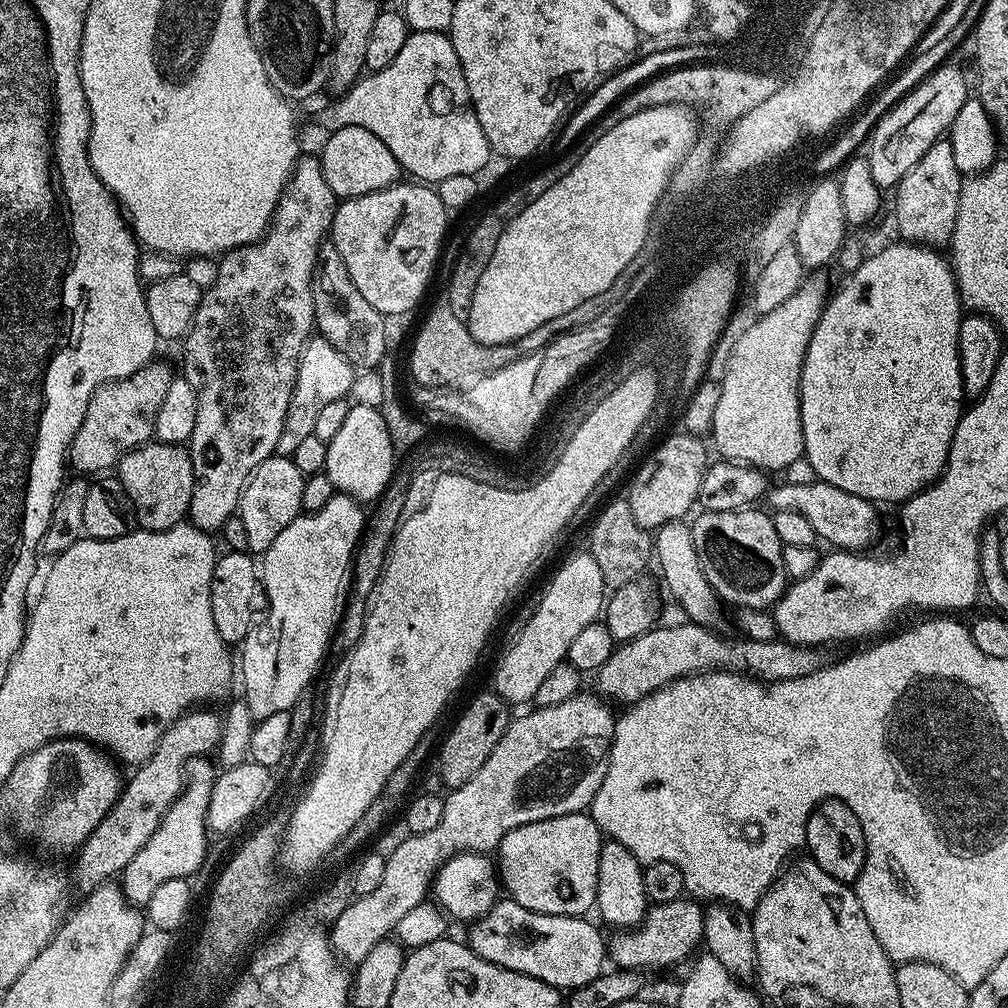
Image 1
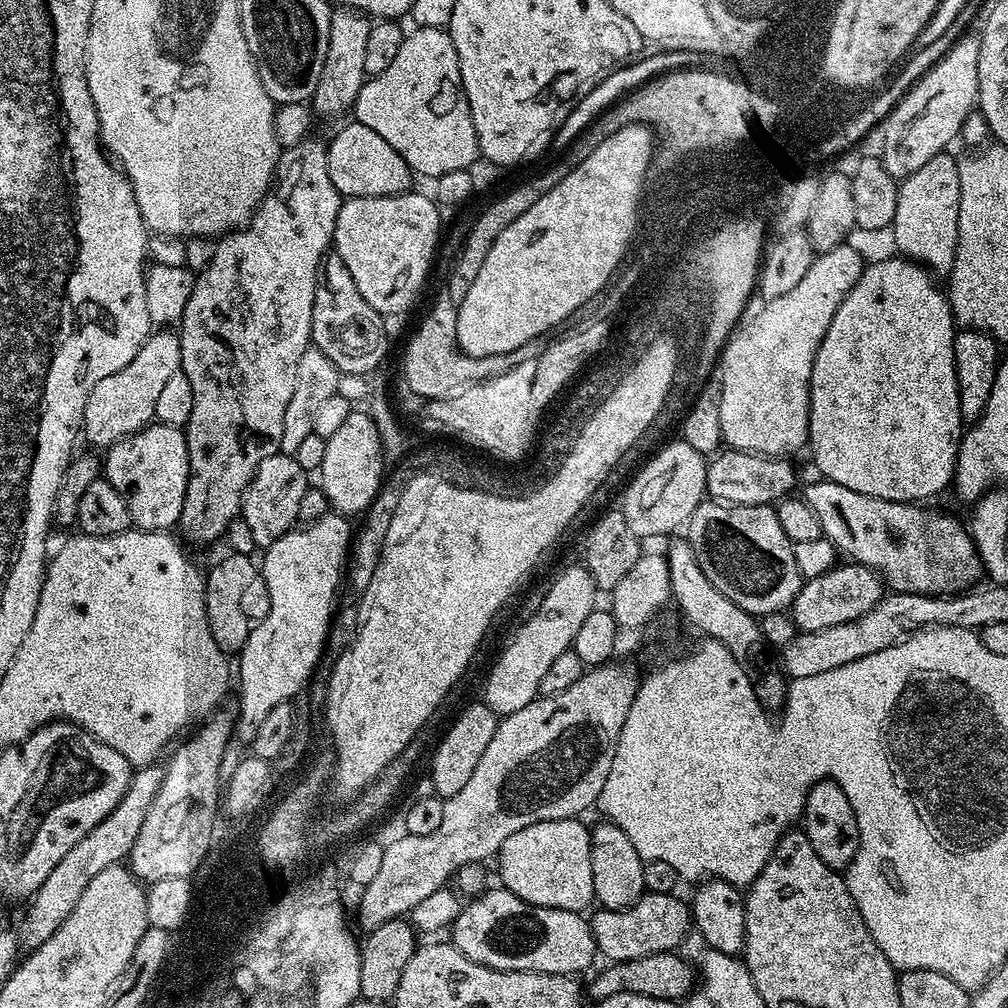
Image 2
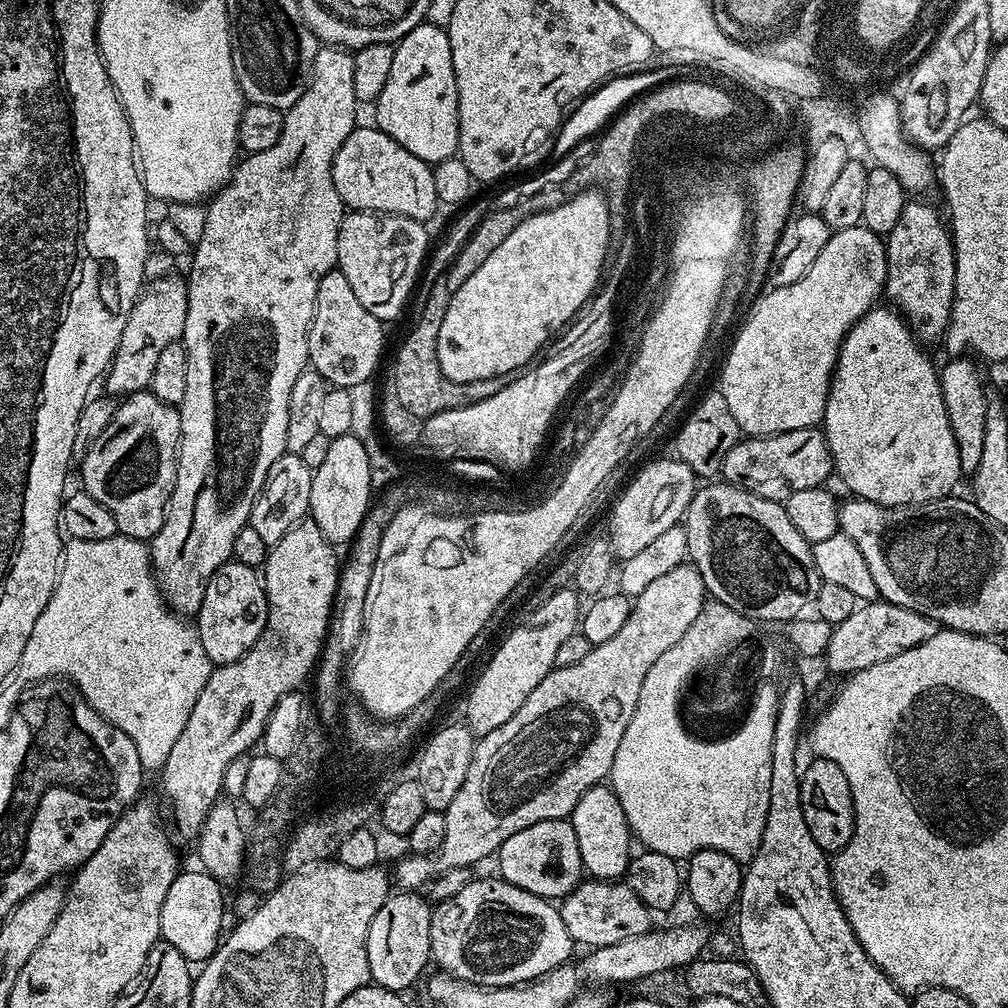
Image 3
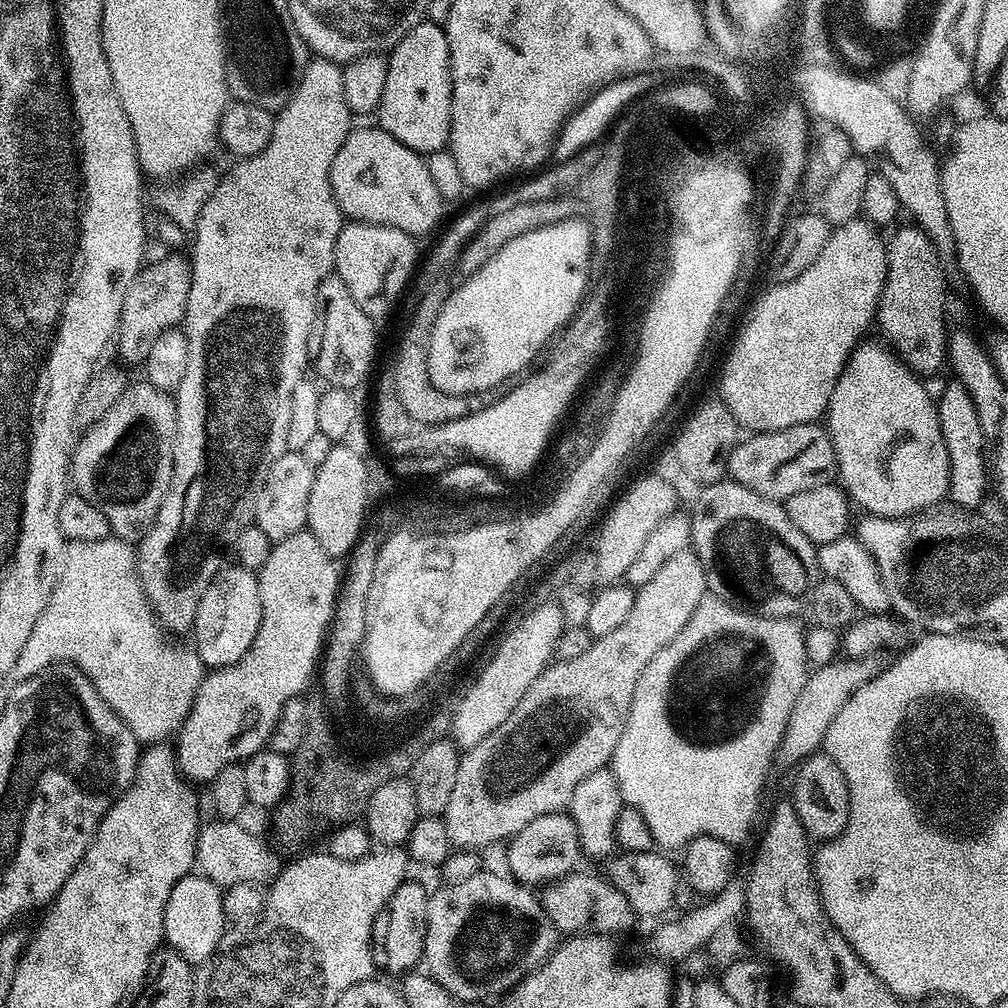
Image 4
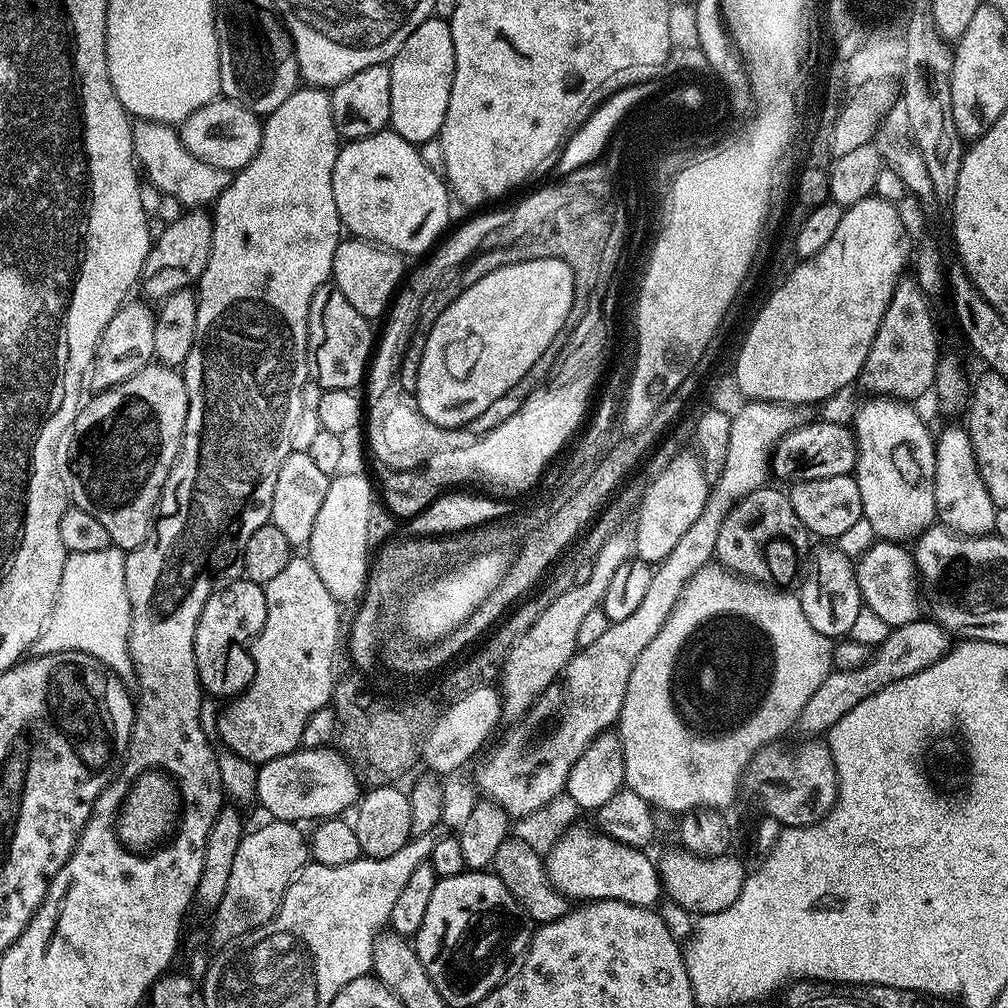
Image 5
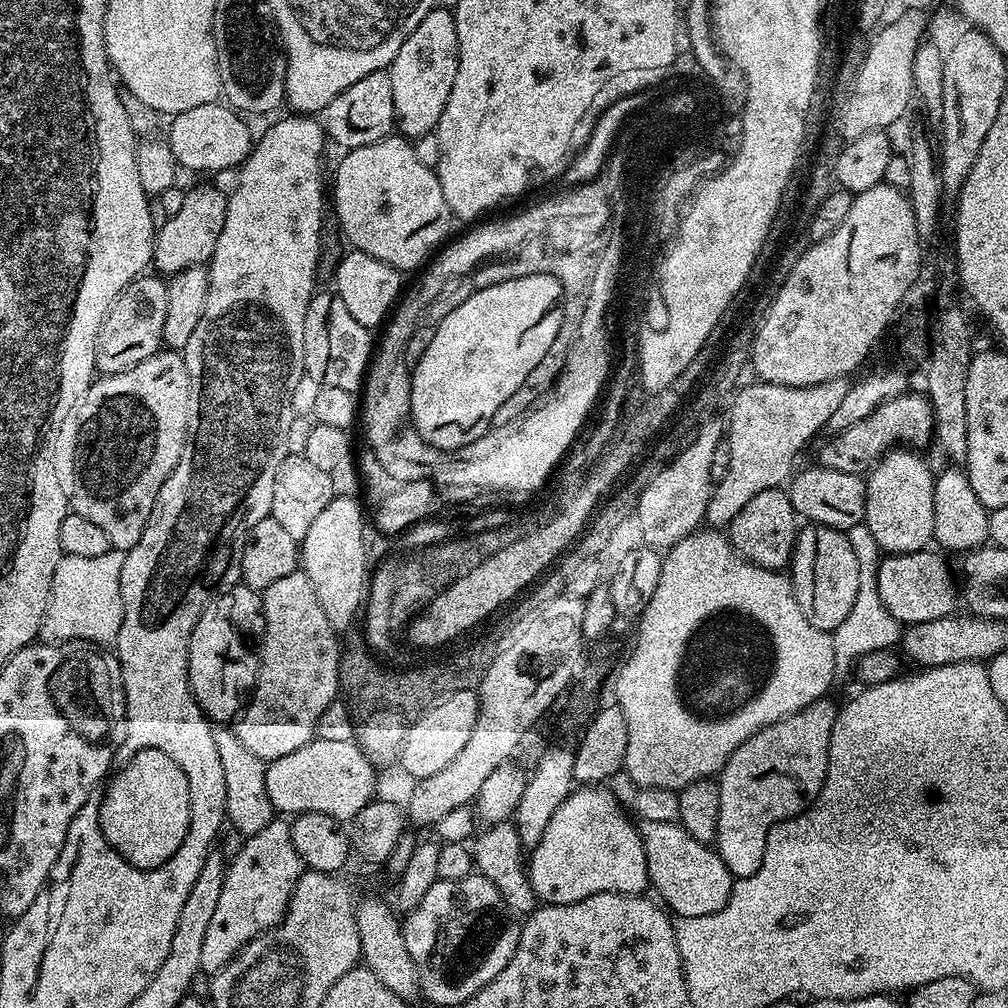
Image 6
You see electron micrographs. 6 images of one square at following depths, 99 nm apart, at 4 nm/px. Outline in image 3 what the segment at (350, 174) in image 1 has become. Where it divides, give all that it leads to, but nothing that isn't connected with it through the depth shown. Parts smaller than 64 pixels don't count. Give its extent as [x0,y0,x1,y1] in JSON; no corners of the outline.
[332,126,438,222]

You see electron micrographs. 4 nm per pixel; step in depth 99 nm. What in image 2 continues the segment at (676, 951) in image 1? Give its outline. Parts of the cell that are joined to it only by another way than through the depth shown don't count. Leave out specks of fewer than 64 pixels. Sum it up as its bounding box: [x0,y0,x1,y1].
[590,891,690,962]

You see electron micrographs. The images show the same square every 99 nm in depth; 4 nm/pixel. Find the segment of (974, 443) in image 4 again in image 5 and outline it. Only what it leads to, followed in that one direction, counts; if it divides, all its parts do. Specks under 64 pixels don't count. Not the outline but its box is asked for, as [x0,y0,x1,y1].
[935,424,996,536]

